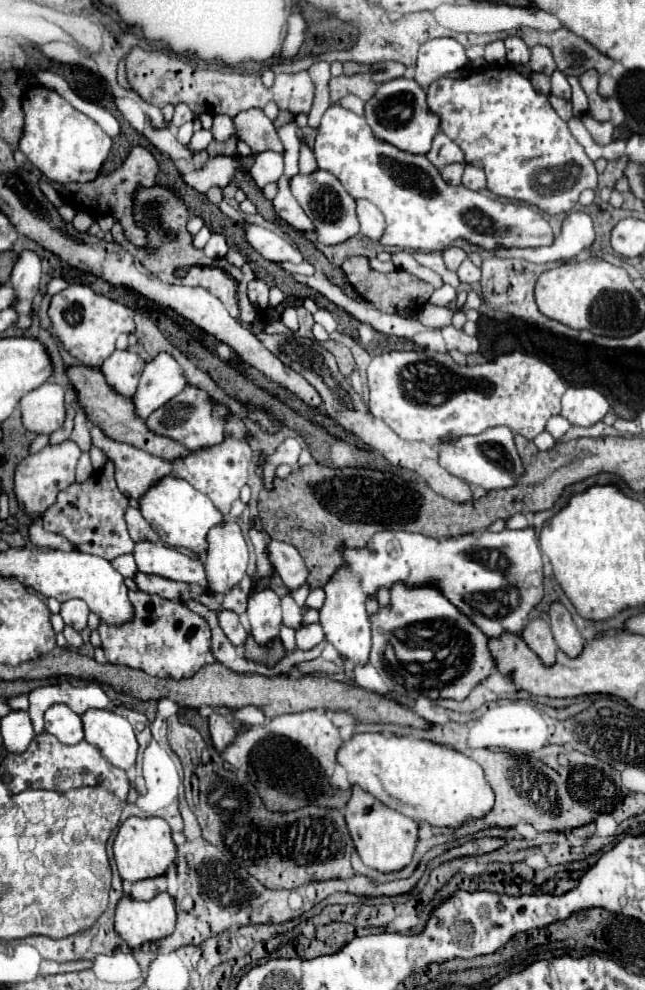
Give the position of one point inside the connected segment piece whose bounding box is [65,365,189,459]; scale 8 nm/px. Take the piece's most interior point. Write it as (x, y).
(115, 416)

